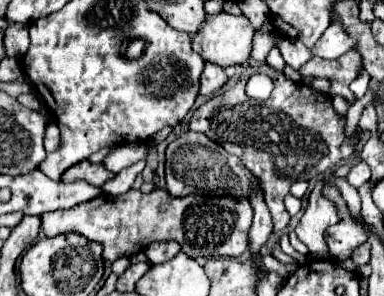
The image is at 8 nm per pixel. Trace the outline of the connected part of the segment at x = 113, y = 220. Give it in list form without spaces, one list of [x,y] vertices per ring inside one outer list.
[[[154,188],[148,194],[142,194],[140,190],[128,190],[126,194],[100,194],[98,198],[92,198],[90,202],[78,204],[68,210],[54,210],[42,214],[42,230],[46,236],[58,236],[58,234],[82,234],[90,238],[92,242],[102,244],[102,258],[114,262],[120,256],[134,256],[142,252],[140,248],[146,248],[154,240],[176,240],[182,246],[182,252],[190,258],[214,258],[214,256],[226,256],[226,258],[238,258],[248,250],[248,230],[252,224],[252,206],[242,196],[210,196],[210,194],[190,194],[182,198],[172,198],[166,190]]]

